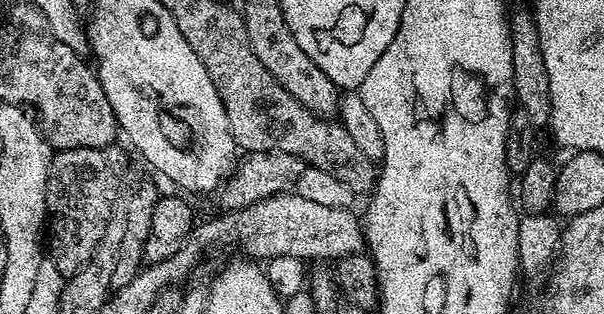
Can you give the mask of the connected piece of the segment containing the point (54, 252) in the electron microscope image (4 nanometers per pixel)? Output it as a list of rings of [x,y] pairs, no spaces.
[[[119,145],[102,148],[70,148],[53,153],[52,167],[48,170],[48,191],[44,193],[46,207],[46,254],[65,276],[77,274],[91,260],[102,236],[106,232],[106,224],[114,216],[112,210],[121,201],[120,185],[124,182],[124,173],[128,170],[128,154],[119,150]]]

